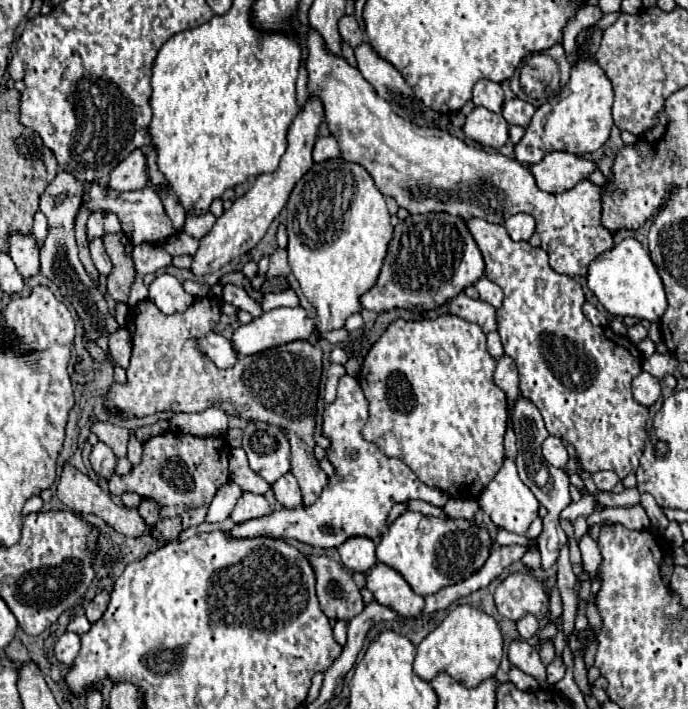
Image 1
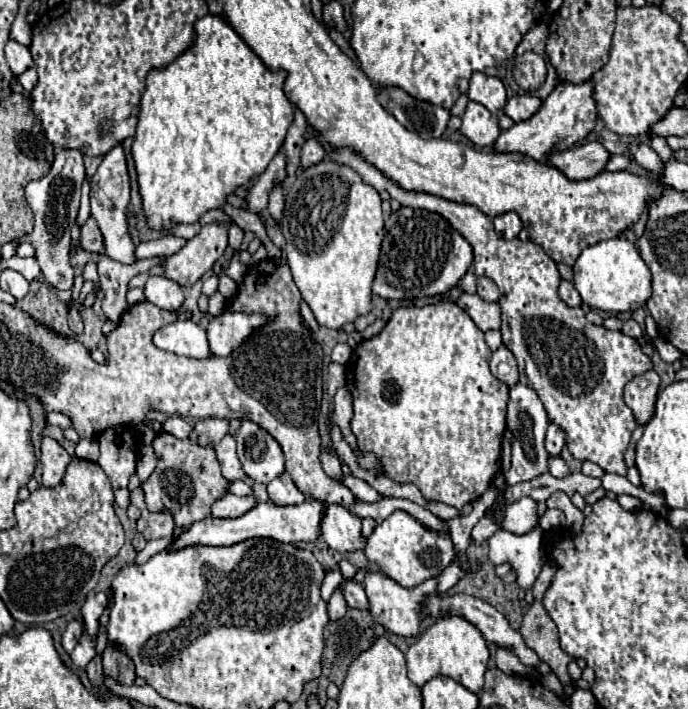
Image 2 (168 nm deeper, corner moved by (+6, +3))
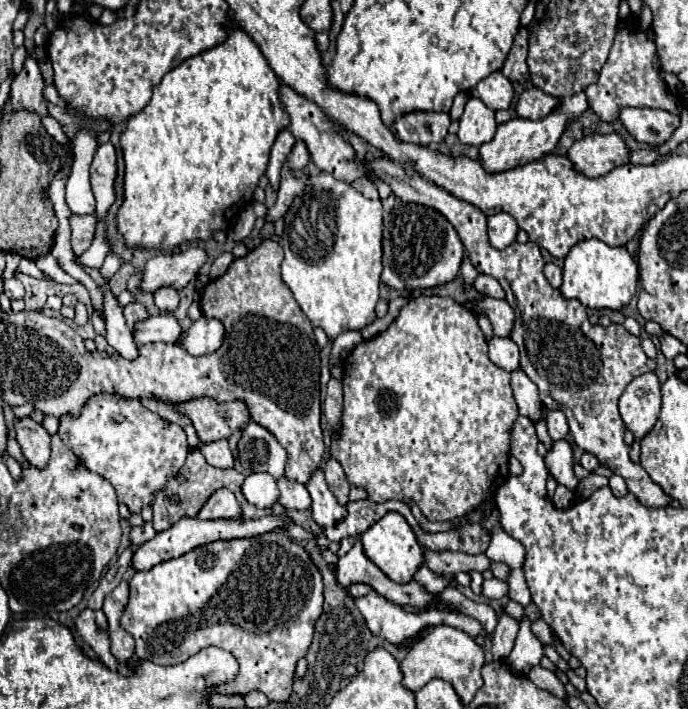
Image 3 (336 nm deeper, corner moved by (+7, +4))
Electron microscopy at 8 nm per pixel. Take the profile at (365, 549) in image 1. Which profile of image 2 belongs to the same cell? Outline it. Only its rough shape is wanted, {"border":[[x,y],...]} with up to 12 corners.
{"border":[[323,509],[319,531],[339,553],[365,547],[361,517]]}

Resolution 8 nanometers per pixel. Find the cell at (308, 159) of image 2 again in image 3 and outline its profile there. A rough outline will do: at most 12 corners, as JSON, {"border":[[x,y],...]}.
{"border":[[302,140],[294,144],[288,164],[302,170],[310,162],[308,148]]}

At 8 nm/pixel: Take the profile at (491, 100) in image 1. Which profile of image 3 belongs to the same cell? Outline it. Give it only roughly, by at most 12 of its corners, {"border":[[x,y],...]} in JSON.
{"border":[[502,72],[480,80],[470,94],[492,110],[506,110],[514,98]]}

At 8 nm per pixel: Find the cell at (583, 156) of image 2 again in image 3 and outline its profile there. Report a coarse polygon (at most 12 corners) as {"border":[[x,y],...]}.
{"border":[[592,134],[574,142],[576,172],[598,178],[628,162],[624,140]]}

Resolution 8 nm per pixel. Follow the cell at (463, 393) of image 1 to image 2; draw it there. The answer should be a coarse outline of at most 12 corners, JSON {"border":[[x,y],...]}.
{"border":[[455,303],[353,349],[359,451],[463,509],[501,471],[509,387]]}

